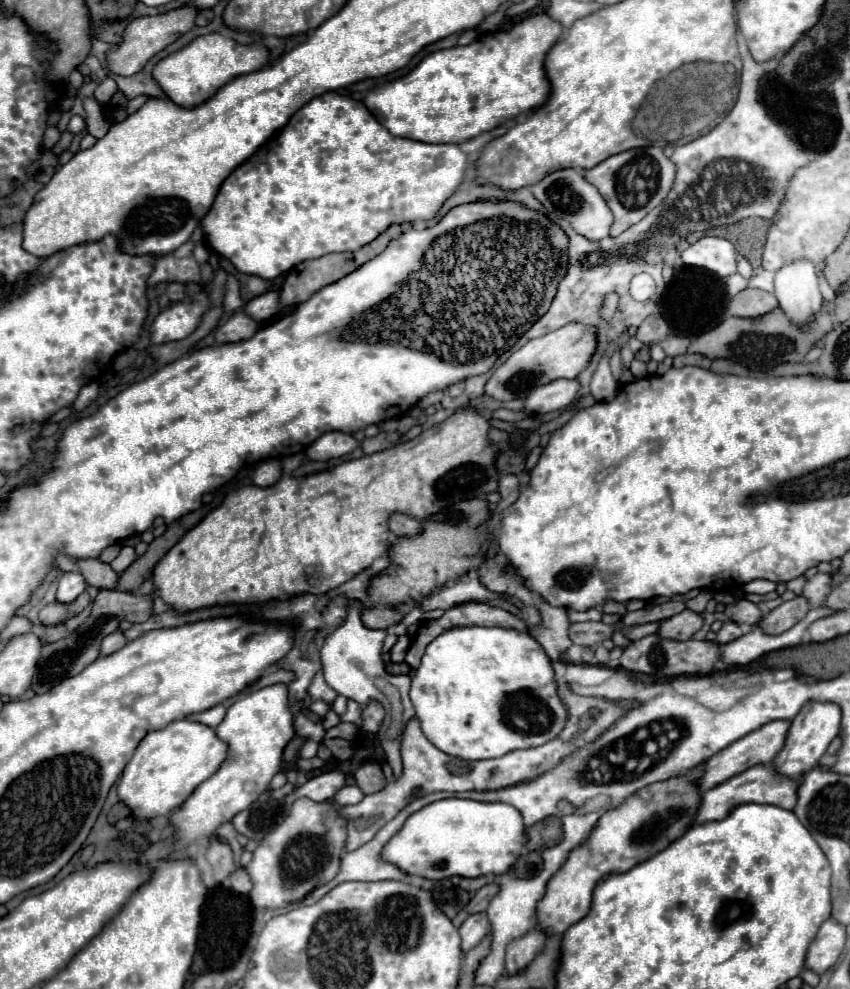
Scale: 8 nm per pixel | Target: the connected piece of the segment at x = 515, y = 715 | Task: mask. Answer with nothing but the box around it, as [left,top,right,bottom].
[410,628,566,760]

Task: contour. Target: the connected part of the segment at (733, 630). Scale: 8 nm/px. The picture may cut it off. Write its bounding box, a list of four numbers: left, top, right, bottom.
[716,622,742,644]

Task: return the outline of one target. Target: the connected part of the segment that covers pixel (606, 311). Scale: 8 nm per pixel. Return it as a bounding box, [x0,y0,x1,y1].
[600,292,618,322]

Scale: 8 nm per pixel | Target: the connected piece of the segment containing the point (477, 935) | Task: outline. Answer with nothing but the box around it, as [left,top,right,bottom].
[460,912,488,954]

